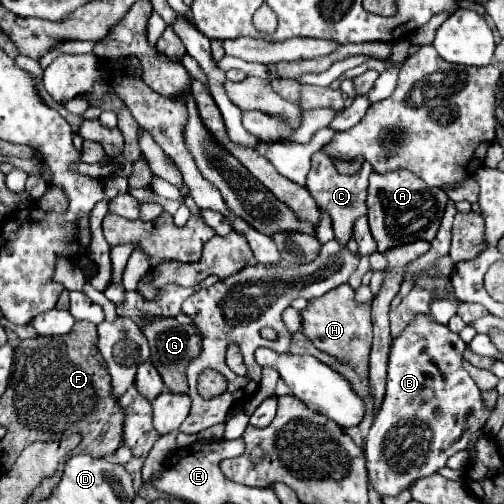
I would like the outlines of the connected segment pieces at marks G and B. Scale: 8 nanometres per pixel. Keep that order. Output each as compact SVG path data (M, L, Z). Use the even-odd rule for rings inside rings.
M145 317L143 325L141 325L141 331L149 341L151 363L159 371L165 387L171 393L185 393L189 389L185 369L201 353L201 341L203 339L201 339L199 329L195 325L181 325L175 317L153 317L153 319Z
M417 313L413 317L413 321L405 327L405 331L393 339L391 343L391 353L389 353L389 367L387 367L387 393L385 393L385 401L381 405L381 411L377 413L371 429L369 429L369 435L367 435L367 441L365 441L365 457L367 457L367 473L369 473L369 479L371 479L371 485L375 487L375 491L383 497L383 495L399 495L403 489L407 489L407 485L411 485L411 481L419 479L419 477L427 477L427 475L433 475L437 469L445 467L445 461L461 451L461 449L467 449L471 437L481 431L487 423L487 419L491 417L493 409L485 405L483 397L481 397L481 391L479 387L475 385L475 381L469 377L469 373L463 369L463 351L467 349L467 345L461 341L461 337L457 333L451 333L445 325L437 323L437 321L431 321L429 315L425 313Z

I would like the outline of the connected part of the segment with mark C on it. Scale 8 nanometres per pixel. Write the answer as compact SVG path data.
M317 151L313 155L313 167L307 175L307 185L309 185L311 195L317 201L319 209L331 217L333 231L337 233L337 241L347 243L353 233L353 223L359 217L367 215L365 199L367 199L367 187L369 187L369 173L371 173L371 165L367 161L363 161L363 165L361 165L361 173L341 175L341 173L337 173L335 165L331 163L331 159L323 151Z

